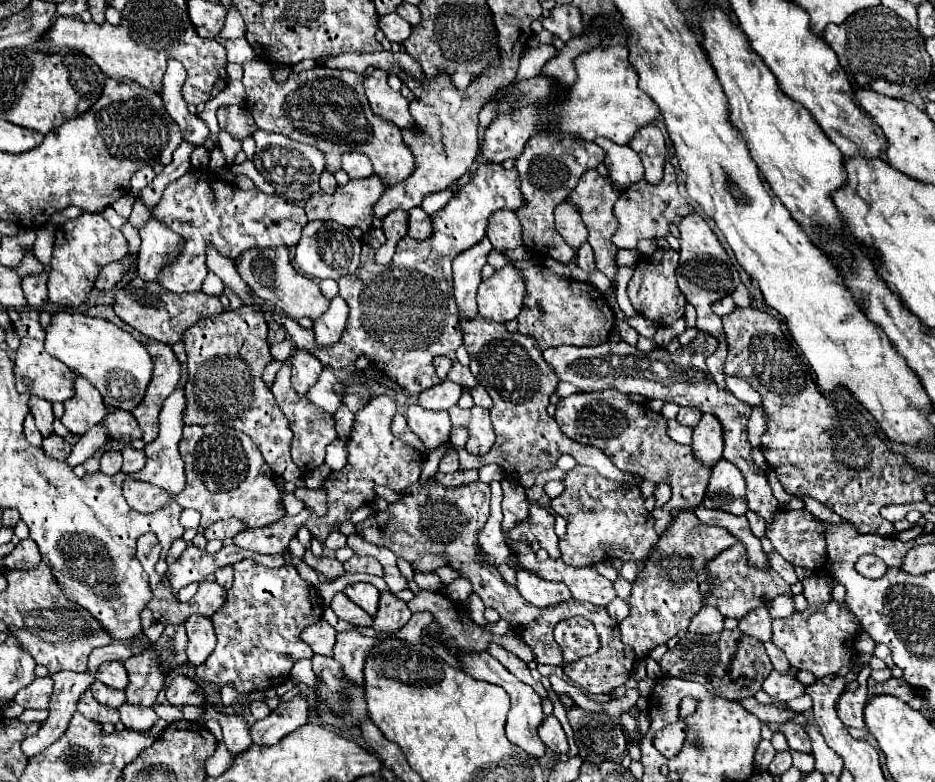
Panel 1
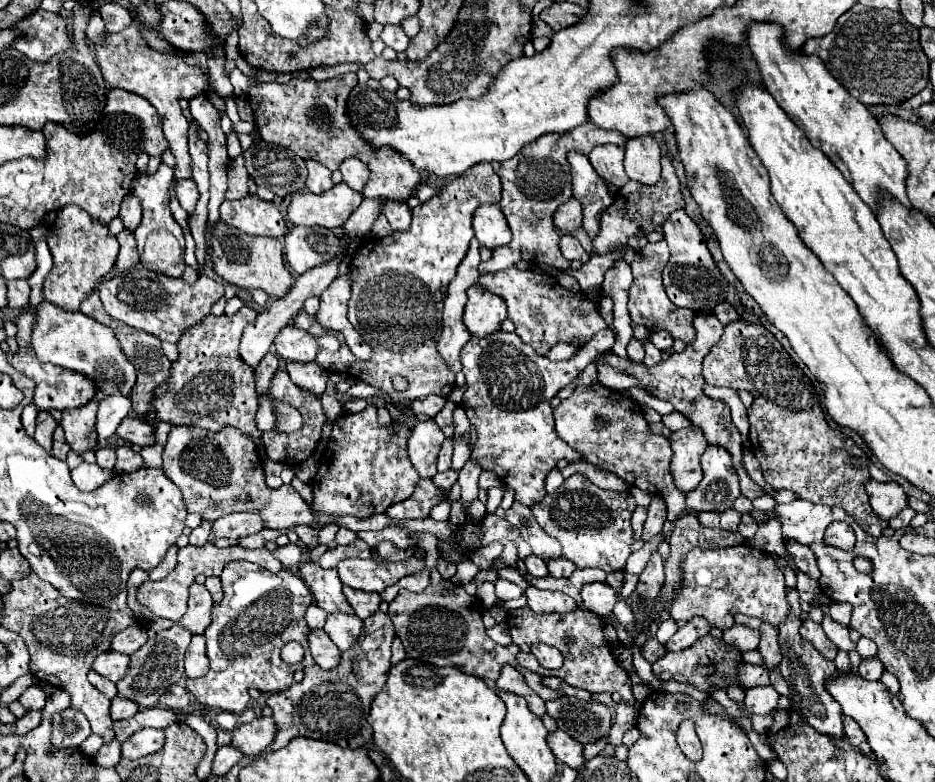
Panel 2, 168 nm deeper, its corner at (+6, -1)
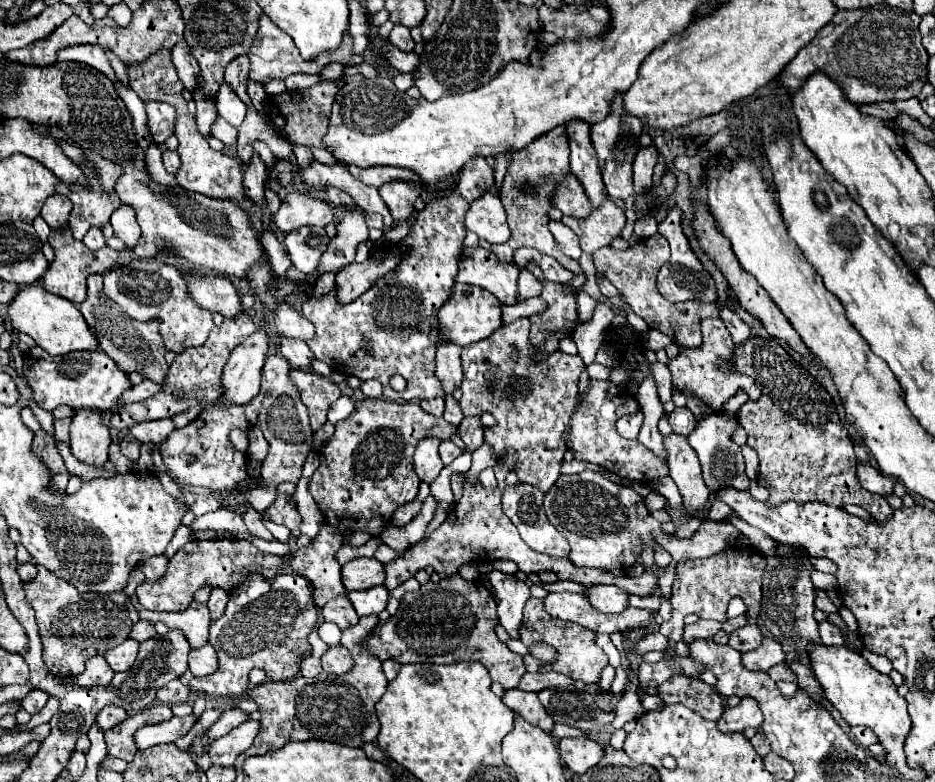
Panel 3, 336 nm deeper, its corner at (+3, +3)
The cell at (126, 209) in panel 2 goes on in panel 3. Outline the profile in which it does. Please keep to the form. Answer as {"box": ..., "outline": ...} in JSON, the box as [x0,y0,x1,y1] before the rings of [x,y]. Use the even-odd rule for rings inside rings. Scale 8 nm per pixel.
{"box":[111,204,141,248],"outline":[[[121,204],[111,214],[111,226],[115,230],[115,236],[121,238],[127,244],[127,248],[133,248],[137,244],[137,240],[141,238],[141,230],[139,230],[139,224],[135,220],[135,214],[133,214],[131,206]]]}

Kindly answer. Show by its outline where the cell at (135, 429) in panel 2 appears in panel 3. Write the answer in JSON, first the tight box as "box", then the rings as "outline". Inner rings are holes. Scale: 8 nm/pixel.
{"box":[131,418,175,444],"outline":[[[163,418],[163,420],[151,420],[151,422],[143,422],[131,428],[131,434],[139,440],[139,442],[153,442],[153,444],[161,444],[167,440],[167,436],[175,430],[175,424],[171,418]]]}

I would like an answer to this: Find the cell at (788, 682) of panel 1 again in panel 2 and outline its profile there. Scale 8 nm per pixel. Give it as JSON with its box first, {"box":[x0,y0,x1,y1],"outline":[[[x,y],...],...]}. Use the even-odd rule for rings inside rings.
{"box":[742,686,780,714],"outline":[[[754,686],[752,690],[746,690],[742,706],[750,714],[766,714],[778,706],[778,698],[780,694],[772,686]]]}

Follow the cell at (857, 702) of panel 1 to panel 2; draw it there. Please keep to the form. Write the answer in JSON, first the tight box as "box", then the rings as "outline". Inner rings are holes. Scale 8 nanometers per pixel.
{"box":[842,716,866,746],"outline":[[[846,716],[842,718],[842,722],[844,722],[844,734],[846,734],[848,742],[850,742],[852,746],[860,746],[860,742],[866,740],[862,728],[860,728],[852,718],[846,718]]]}

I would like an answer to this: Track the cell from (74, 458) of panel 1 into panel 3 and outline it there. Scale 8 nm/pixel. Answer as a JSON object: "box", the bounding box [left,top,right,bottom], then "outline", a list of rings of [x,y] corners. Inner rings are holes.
{"box":[123,380,163,404],"outline":[[[143,380],[141,384],[129,388],[125,394],[123,394],[123,404],[131,404],[131,402],[141,402],[141,400],[147,400],[149,396],[155,396],[157,392],[161,392],[163,384],[155,384],[151,380]]]}

